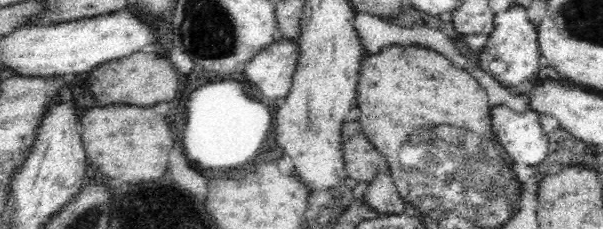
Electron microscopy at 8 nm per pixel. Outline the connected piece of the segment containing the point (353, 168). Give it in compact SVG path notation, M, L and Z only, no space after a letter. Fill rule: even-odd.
M363 133L343 140L344 171L347 177L357 182L373 180L380 166L387 163L386 156L374 148Z

